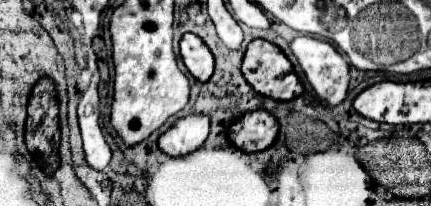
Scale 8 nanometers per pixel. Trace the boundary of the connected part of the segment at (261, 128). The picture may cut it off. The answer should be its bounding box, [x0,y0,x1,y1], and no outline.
[230,111,278,153]

